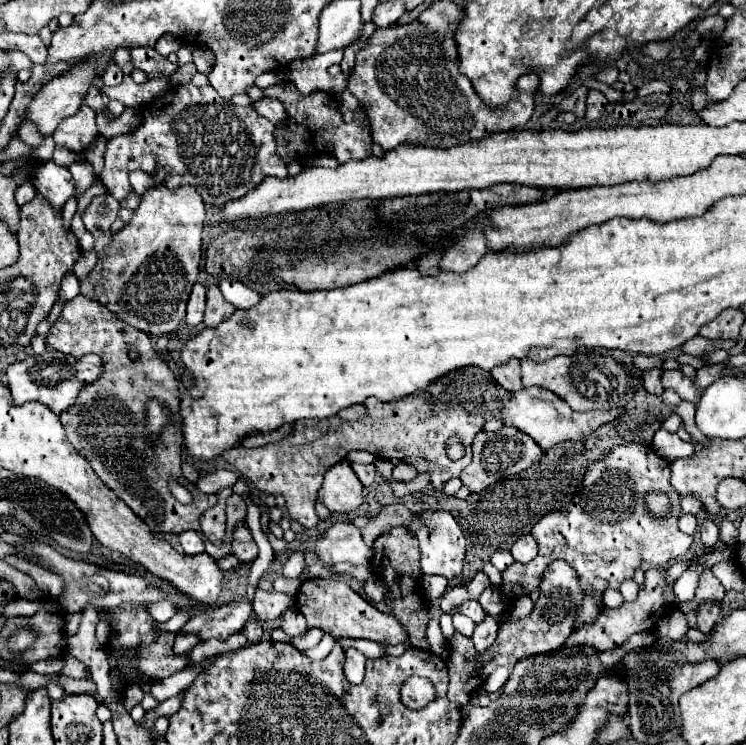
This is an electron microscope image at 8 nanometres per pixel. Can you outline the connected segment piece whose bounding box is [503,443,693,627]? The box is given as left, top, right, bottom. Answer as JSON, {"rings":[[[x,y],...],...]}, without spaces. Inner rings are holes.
{"rings":[[[617,445],[603,459],[591,463],[567,505],[559,511],[545,513],[531,529],[531,535],[539,543],[539,555],[529,563],[514,562],[503,571],[505,595],[529,595],[541,581],[543,571],[555,559],[565,559],[579,575],[581,589],[589,585],[597,591],[595,597],[585,593],[581,605],[581,617],[577,627],[591,623],[601,607],[601,595],[607,587],[617,589],[623,579],[633,577],[633,571],[647,561],[653,567],[669,567],[673,559],[683,557],[693,545],[693,537],[677,527],[681,515],[679,495],[669,483],[669,461],[659,457],[651,445]],[[649,493],[665,493],[671,509],[667,517],[653,517],[645,509],[645,497]]]}

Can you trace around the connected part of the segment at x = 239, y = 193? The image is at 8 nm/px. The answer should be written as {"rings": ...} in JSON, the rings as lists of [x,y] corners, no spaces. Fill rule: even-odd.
{"rings":[[[187,83],[187,85],[181,85],[181,87],[173,89],[173,91],[169,91],[169,93],[165,95],[163,105],[159,105],[159,103],[161,103],[161,99],[157,99],[157,103],[151,103],[151,105],[143,111],[143,117],[145,117],[145,119],[143,119],[143,123],[141,123],[135,131],[123,133],[123,135],[117,135],[117,137],[111,137],[111,139],[107,141],[105,167],[103,167],[101,175],[99,175],[99,181],[107,187],[107,191],[109,191],[117,201],[123,201],[125,197],[129,197],[129,195],[133,193],[133,187],[131,187],[131,183],[129,183],[129,173],[131,173],[131,171],[137,171],[137,169],[141,169],[141,171],[145,171],[145,173],[155,173],[159,167],[163,167],[165,173],[167,173],[167,175],[165,175],[165,183],[167,183],[171,189],[175,189],[177,185],[189,183],[189,185],[193,185],[193,187],[199,191],[199,195],[203,197],[205,203],[215,205],[215,207],[223,205],[223,201],[227,201],[227,199],[239,199],[239,197],[243,197],[249,189],[253,189],[257,183],[261,183],[263,177],[269,177],[269,175],[279,177],[279,179],[287,177],[287,165],[285,165],[285,161],[283,161],[283,159],[279,157],[279,153],[277,153],[277,141],[275,141],[275,135],[273,135],[275,125],[273,125],[269,119],[265,119],[263,115],[259,115],[253,107],[237,107],[237,105],[233,105],[229,99],[219,97],[217,91],[215,91],[211,85],[207,85],[207,87],[195,87],[193,83]]]}

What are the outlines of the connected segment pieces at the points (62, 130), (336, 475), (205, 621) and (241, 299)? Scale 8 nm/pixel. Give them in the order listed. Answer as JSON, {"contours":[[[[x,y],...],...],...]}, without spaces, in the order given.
{"contours":[[[[85,103],[81,105],[79,113],[63,119],[53,133],[57,147],[65,147],[75,153],[87,149],[95,137],[97,137],[95,111],[91,107],[87,107]]],[[[347,461],[335,463],[325,471],[323,487],[319,489],[319,501],[337,513],[349,513],[363,503],[363,485],[357,481]]],[[[249,599],[231,601],[191,617],[181,629],[181,633],[195,633],[199,635],[199,641],[207,641],[211,637],[227,639],[229,635],[241,631],[243,625],[251,619],[251,615],[253,607]]],[[[223,279],[219,283],[219,289],[225,297],[225,301],[229,301],[231,305],[235,305],[237,309],[249,309],[253,303],[257,303],[261,297],[259,293],[255,293],[253,289],[249,289],[245,283],[241,281],[233,281],[233,279]]]]}

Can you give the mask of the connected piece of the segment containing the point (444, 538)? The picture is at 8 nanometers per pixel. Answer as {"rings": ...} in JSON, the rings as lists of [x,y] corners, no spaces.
{"rings":[[[423,511],[417,513],[415,519],[405,525],[419,541],[419,563],[423,575],[443,575],[447,579],[453,579],[455,575],[461,573],[461,561],[465,555],[465,537],[463,531],[459,529],[457,521],[449,511]]]}

